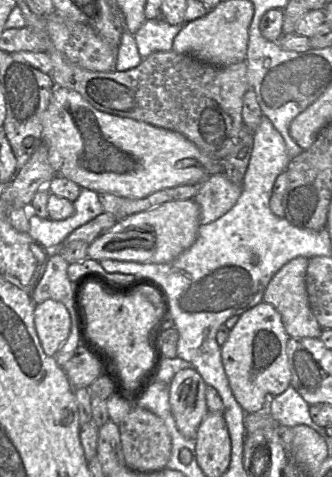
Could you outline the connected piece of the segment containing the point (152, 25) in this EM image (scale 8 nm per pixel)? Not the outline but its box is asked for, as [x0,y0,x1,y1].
[134,16,185,58]

